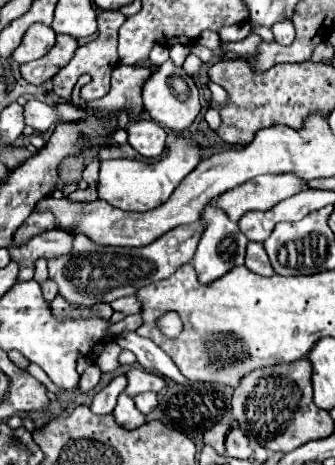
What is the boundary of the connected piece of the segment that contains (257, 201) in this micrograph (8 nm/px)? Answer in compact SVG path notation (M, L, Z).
M294 174L256 176L216 198L216 206L236 222L248 210L270 210L278 202L306 190L306 182Z

